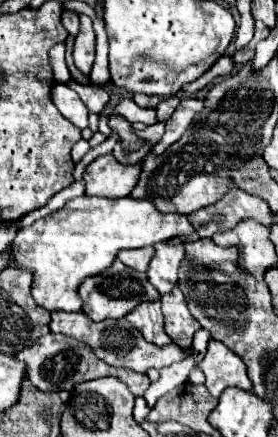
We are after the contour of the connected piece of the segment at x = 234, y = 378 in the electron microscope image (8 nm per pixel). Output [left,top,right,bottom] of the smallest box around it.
[198,340,252,398]

